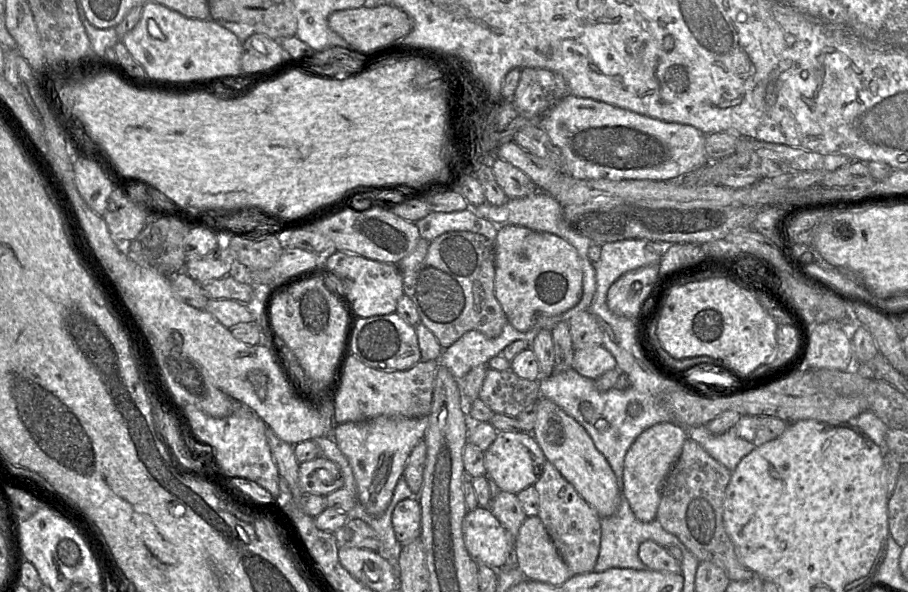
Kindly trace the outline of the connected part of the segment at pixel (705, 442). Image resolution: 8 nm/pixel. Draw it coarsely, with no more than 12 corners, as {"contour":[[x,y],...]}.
{"contour":[[706,425],[685,429],[732,472],[756,447],[735,426],[720,435]]}

